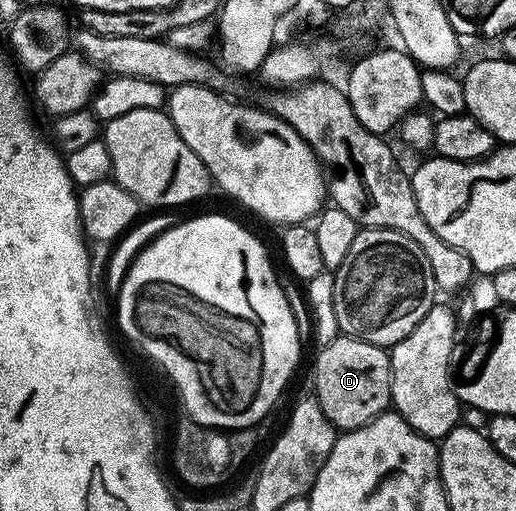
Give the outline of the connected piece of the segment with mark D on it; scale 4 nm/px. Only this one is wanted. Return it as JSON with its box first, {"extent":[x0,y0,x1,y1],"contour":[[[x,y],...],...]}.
{"extent":[313,335,391,430],"contour":[[[338,335],[330,345],[320,346],[319,352],[317,366],[313,369],[313,385],[317,388],[315,399],[323,407],[323,415],[327,415],[337,430],[363,427],[390,408],[391,367],[389,353],[382,346]]]}

